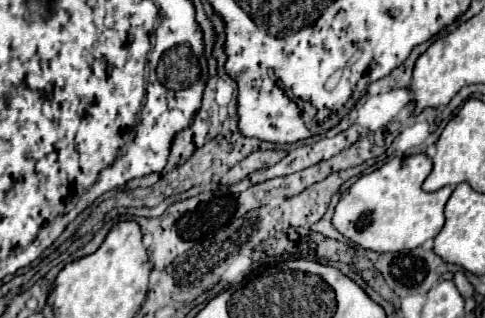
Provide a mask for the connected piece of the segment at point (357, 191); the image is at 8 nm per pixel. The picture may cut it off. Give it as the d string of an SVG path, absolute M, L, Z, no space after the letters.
M426 154L392 158L382 168L360 176L336 204L334 228L354 244L374 252L414 250L432 240L444 226L444 206L454 188L446 186L434 194L422 190L422 182L432 172L432 160Z

